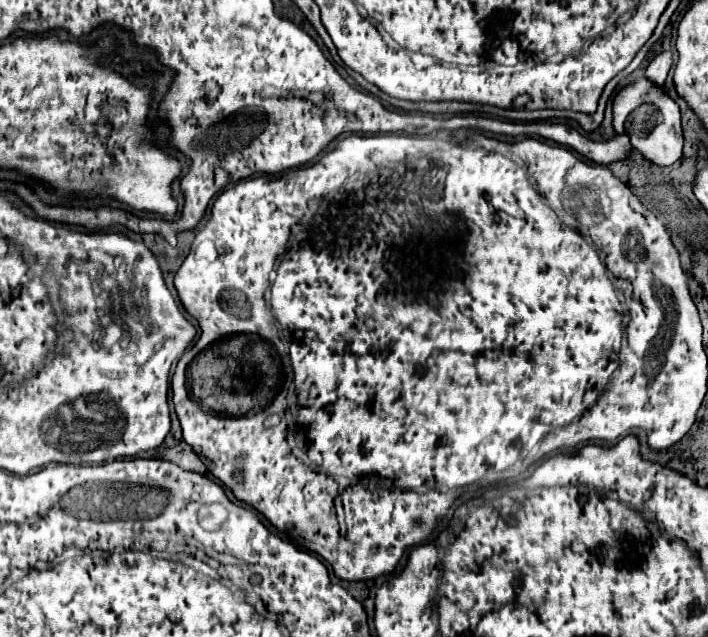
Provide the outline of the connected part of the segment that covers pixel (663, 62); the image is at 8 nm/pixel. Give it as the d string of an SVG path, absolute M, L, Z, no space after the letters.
M662 51L660 55L656 55L656 57L650 61L650 65L648 65L648 69L646 69L646 77L652 79L656 85L660 85L660 83L664 83L670 67L672 67L672 53Z

